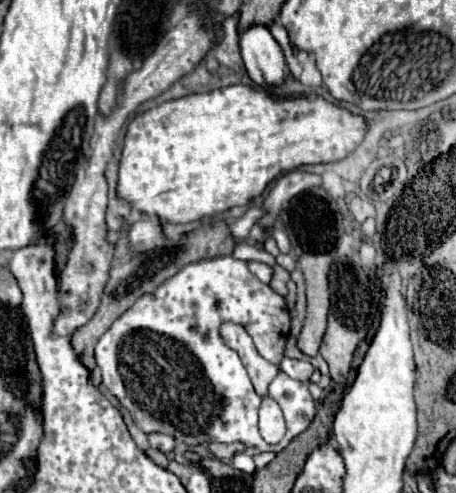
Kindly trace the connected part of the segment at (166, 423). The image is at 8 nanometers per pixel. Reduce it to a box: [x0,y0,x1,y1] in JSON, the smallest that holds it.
[96,256,316,452]

